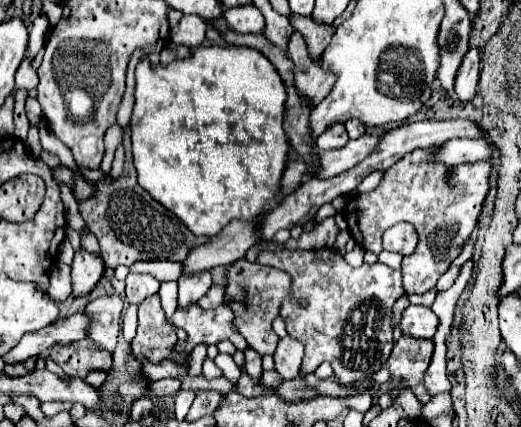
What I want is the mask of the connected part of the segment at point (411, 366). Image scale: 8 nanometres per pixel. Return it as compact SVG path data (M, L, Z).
M400 337L400 341L394 345L386 361L386 369L390 371L390 377L402 379L400 387L390 389L392 399L396 399L396 395L402 389L410 389L420 403L428 403L432 399L424 389L424 373L430 365L432 351L434 351L434 343L430 339Z

